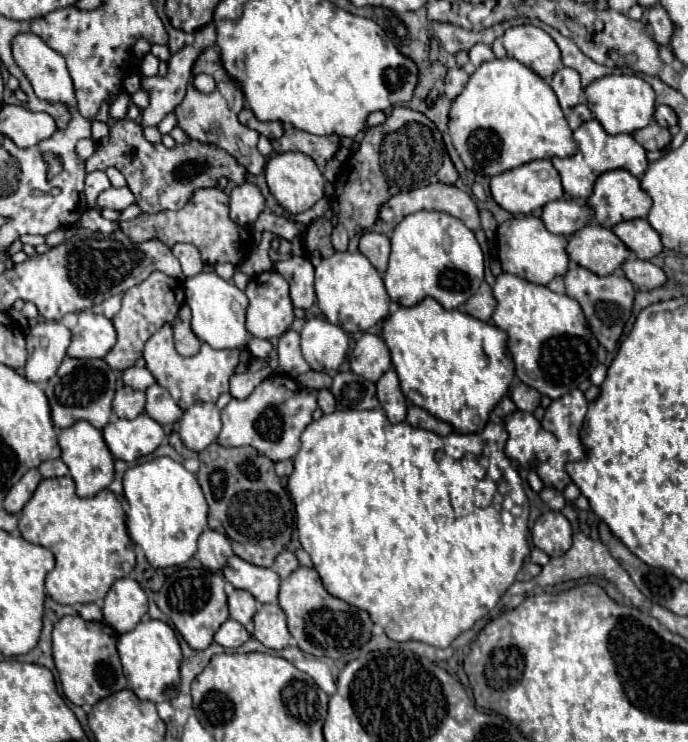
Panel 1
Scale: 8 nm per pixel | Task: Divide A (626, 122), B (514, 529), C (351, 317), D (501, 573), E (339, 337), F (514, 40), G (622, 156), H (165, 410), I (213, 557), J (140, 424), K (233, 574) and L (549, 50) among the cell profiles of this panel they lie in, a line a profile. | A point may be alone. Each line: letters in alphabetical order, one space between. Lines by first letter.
A
B D
C
E
F L
G
H
I
J
K

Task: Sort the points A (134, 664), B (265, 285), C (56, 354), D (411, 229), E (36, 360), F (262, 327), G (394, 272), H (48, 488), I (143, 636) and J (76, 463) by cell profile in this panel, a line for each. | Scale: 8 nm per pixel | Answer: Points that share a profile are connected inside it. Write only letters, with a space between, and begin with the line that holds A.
A I
B F
C E
D G
H
J

